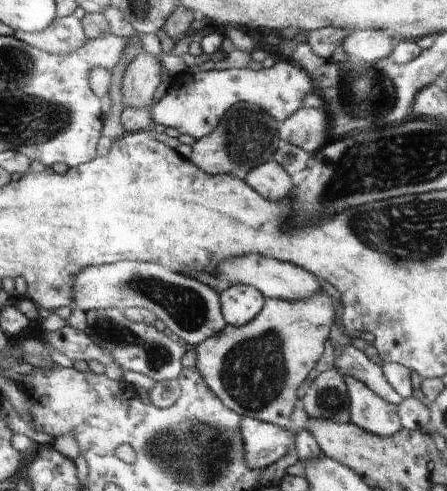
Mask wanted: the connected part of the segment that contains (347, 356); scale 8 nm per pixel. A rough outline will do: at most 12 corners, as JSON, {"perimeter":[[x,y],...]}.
{"perimeter":[[352,344],[334,356],[334,369],[361,380],[389,403],[403,398],[380,366]]}

